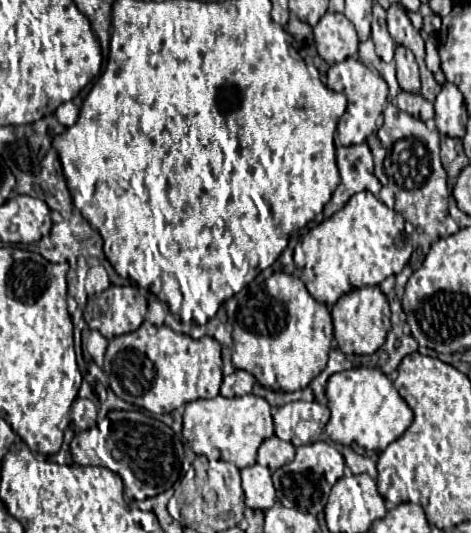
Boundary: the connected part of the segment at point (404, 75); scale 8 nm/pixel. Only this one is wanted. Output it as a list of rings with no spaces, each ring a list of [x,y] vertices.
[[[396,46],[394,62],[396,62],[400,88],[410,94],[420,94],[420,74],[418,74],[418,64],[414,60],[414,54],[404,46]]]

